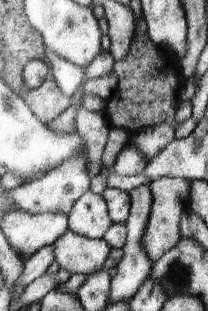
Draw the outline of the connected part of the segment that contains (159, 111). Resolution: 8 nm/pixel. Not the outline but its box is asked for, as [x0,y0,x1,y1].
[104,16,187,134]

